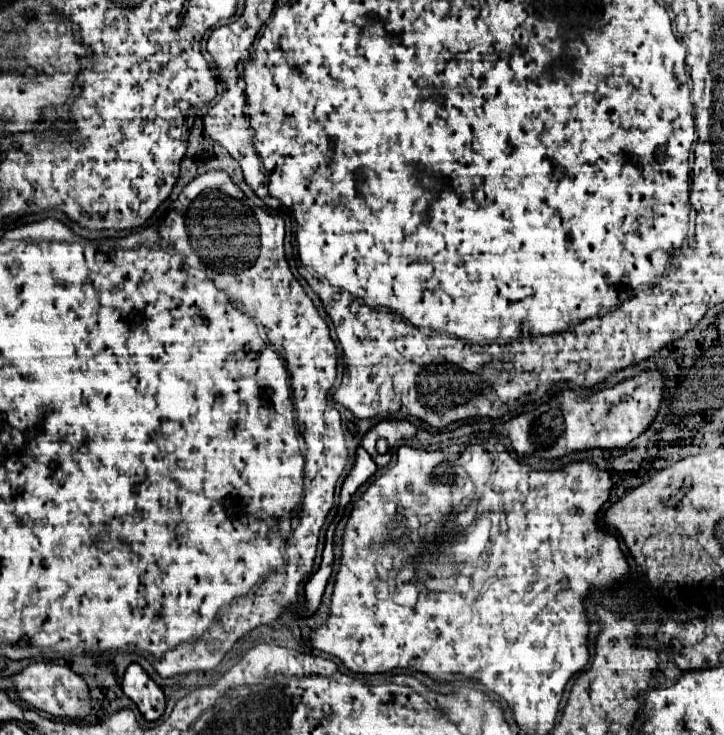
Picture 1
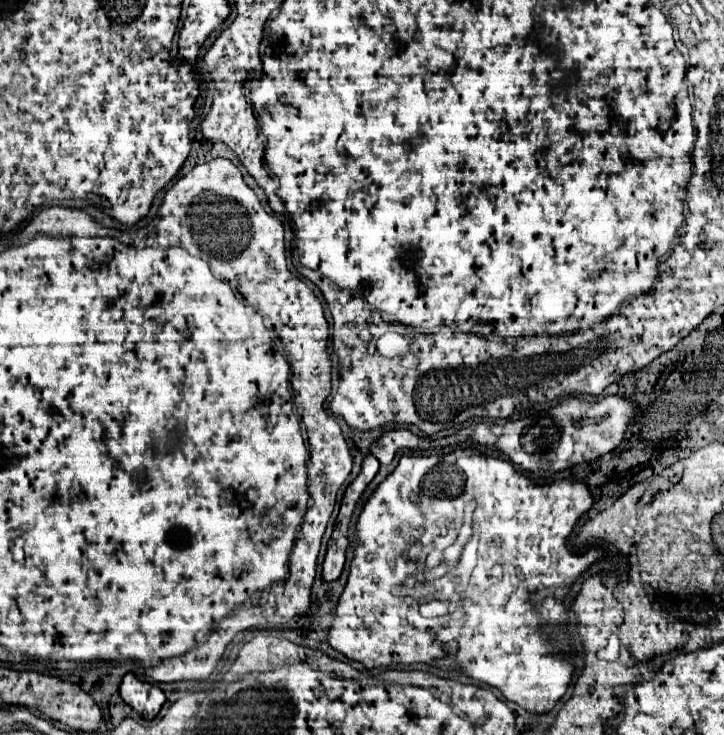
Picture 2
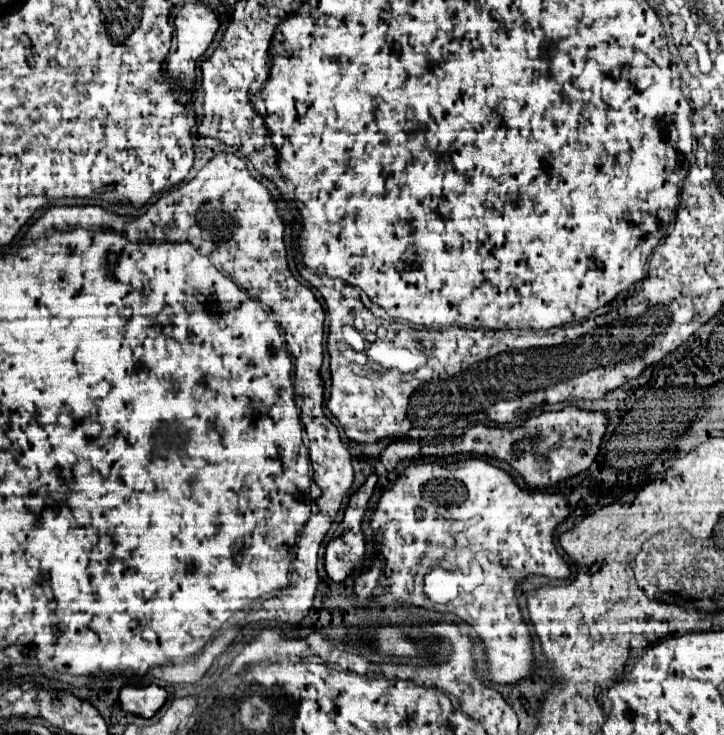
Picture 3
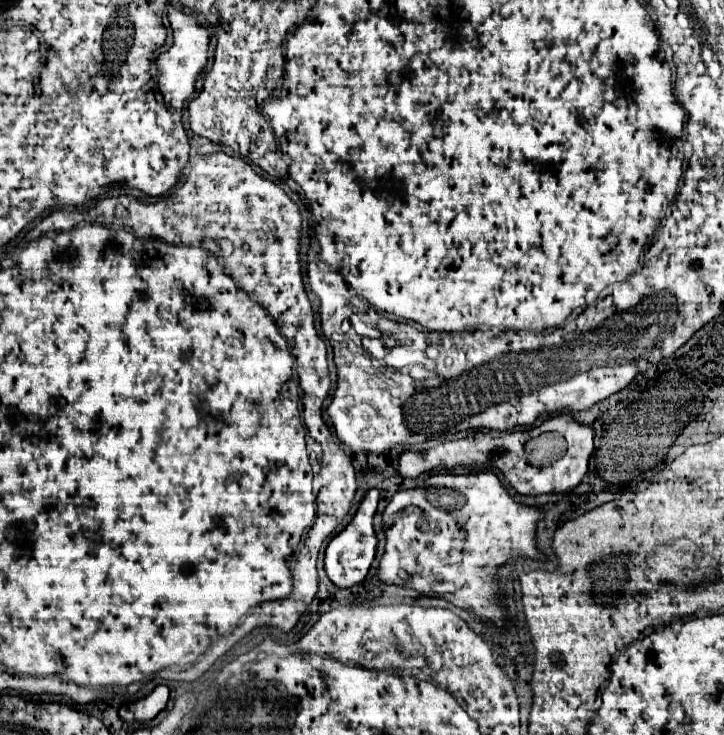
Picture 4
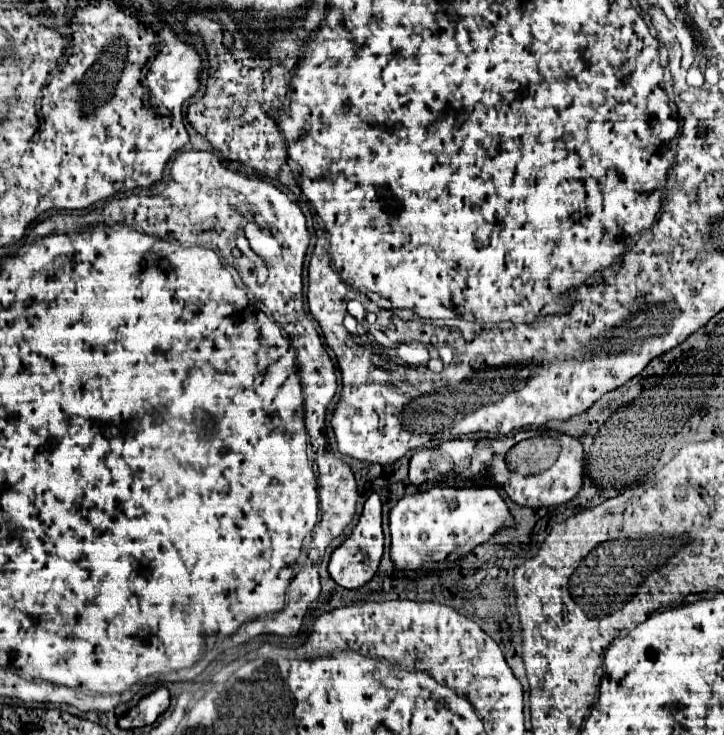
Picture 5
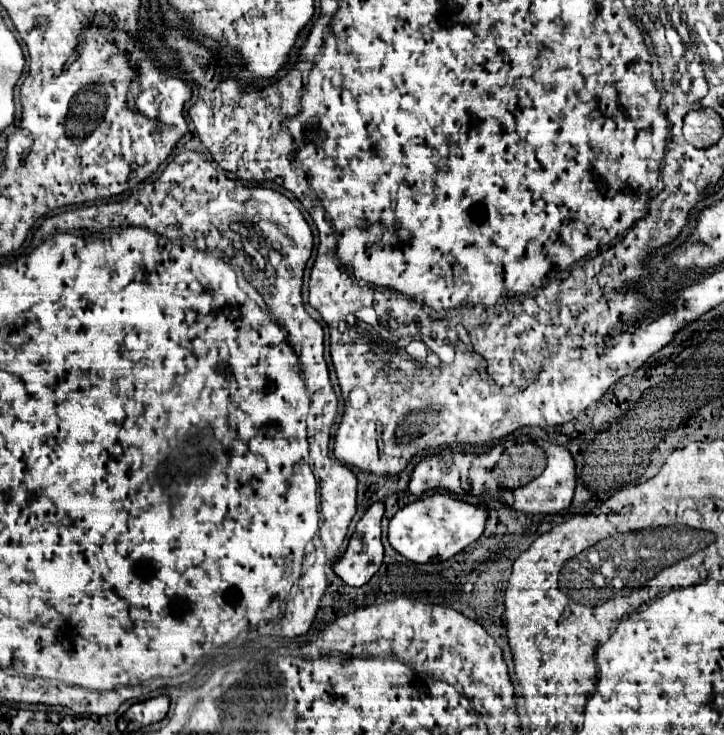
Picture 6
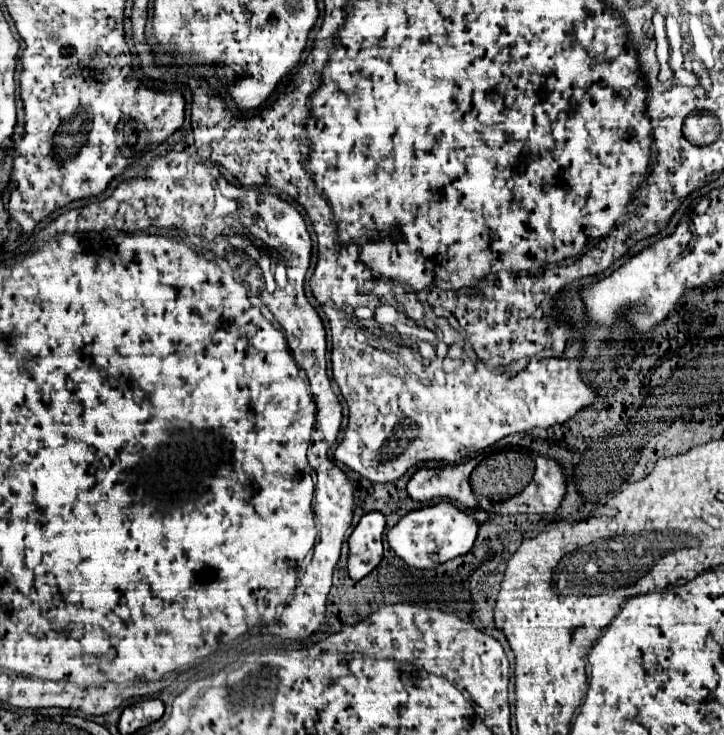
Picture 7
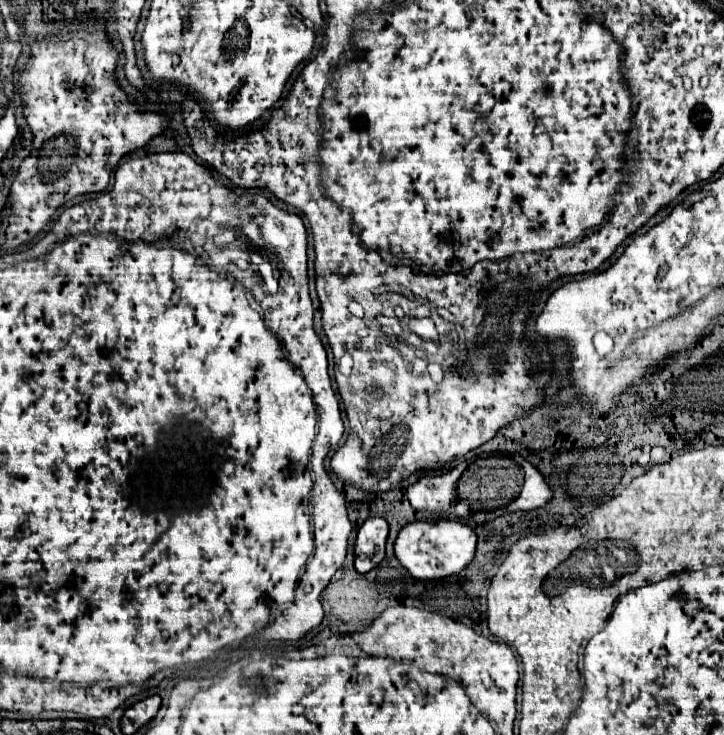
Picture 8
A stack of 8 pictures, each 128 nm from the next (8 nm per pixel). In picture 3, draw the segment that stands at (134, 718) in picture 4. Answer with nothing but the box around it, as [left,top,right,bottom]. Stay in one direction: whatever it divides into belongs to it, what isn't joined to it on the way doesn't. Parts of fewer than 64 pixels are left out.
[120,684,166,718]

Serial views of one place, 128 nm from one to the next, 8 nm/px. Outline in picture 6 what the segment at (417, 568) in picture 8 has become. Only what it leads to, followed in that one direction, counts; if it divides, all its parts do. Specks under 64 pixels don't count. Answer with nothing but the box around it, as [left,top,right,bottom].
[388,494,486,563]

